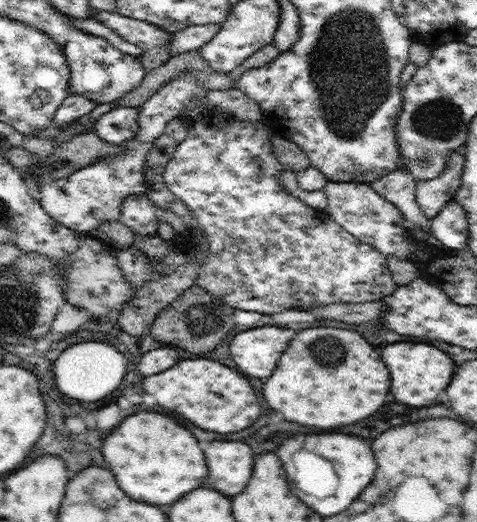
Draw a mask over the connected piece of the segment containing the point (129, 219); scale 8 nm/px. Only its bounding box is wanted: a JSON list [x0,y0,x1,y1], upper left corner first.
[120,194,161,236]

